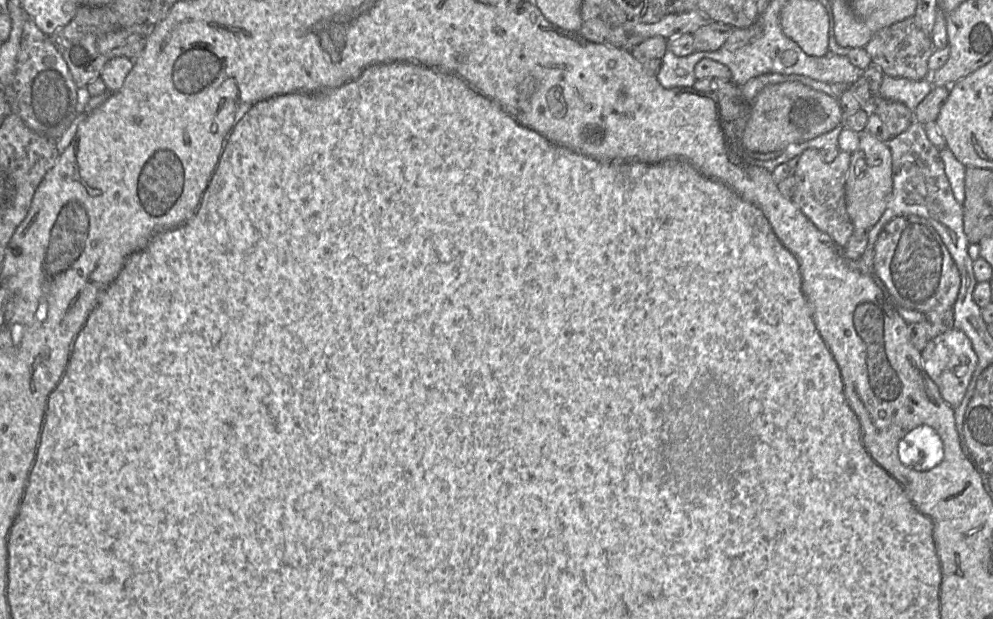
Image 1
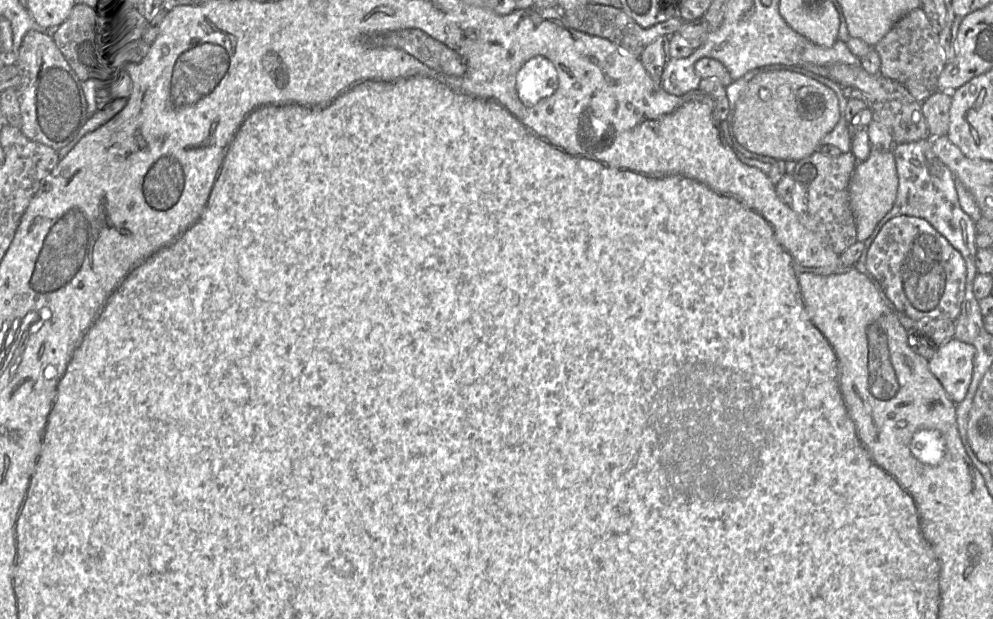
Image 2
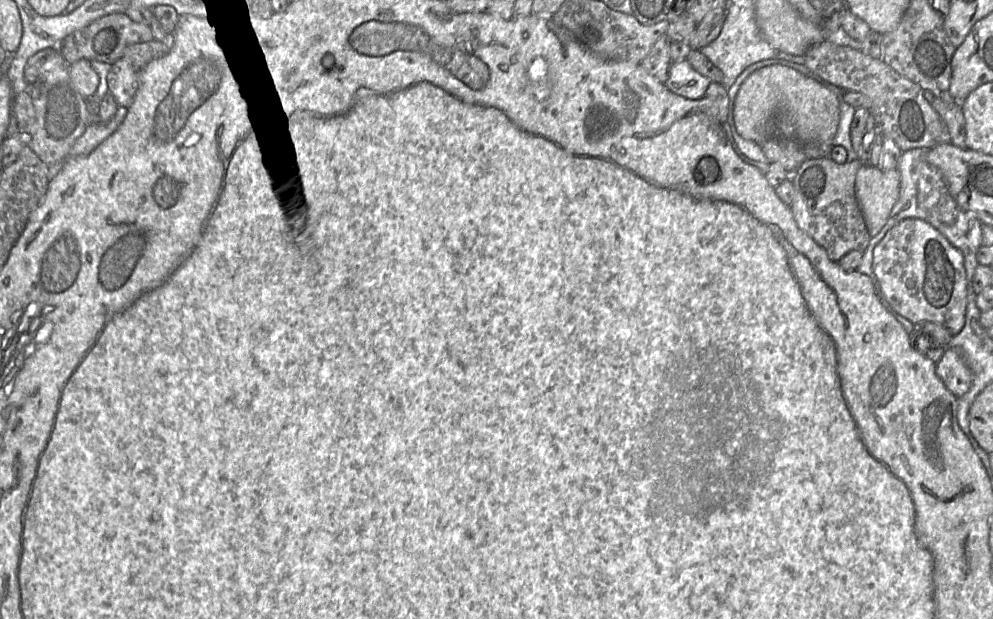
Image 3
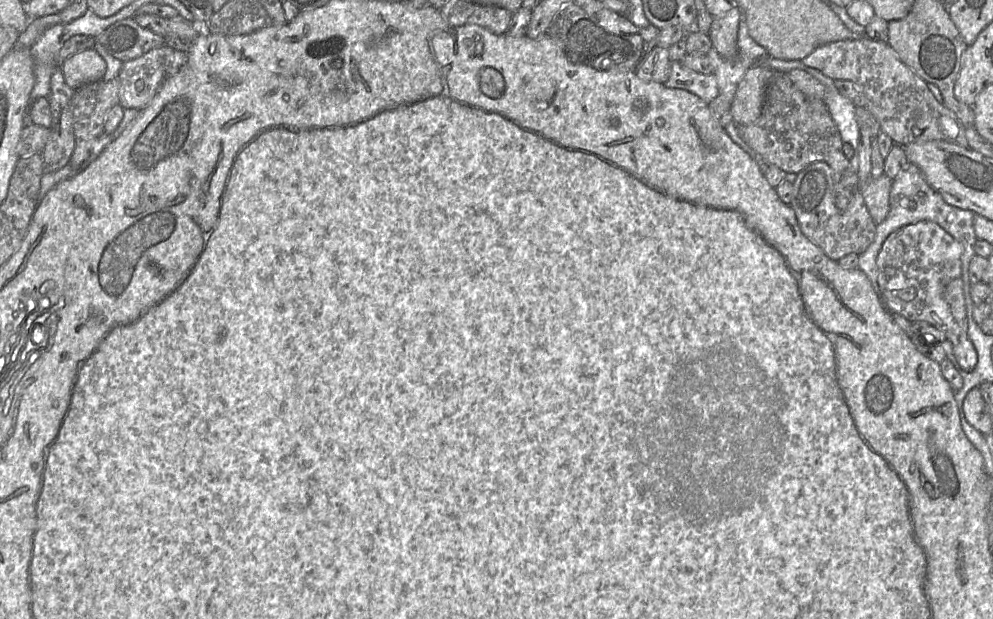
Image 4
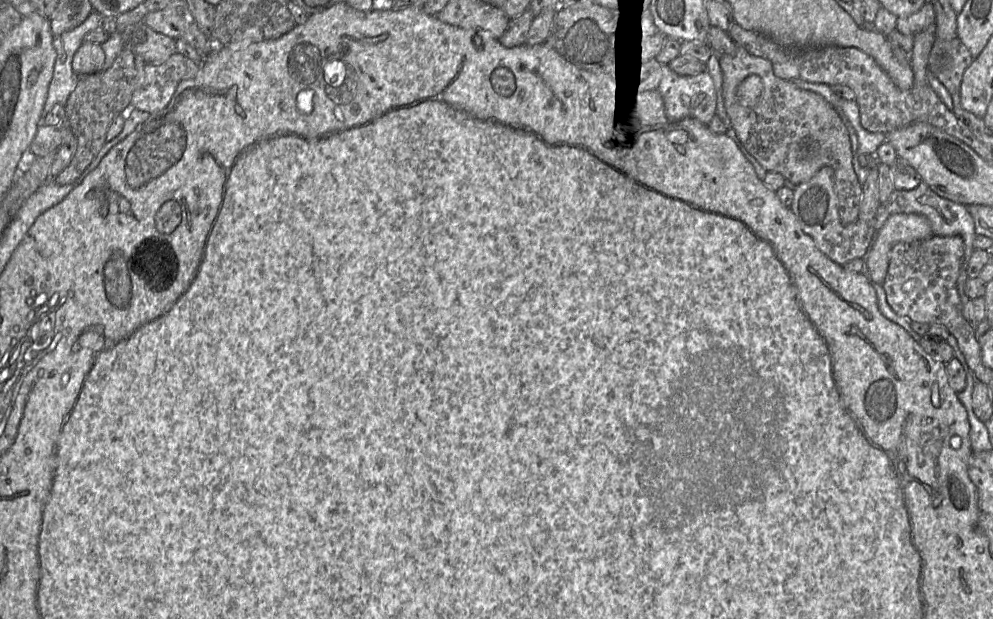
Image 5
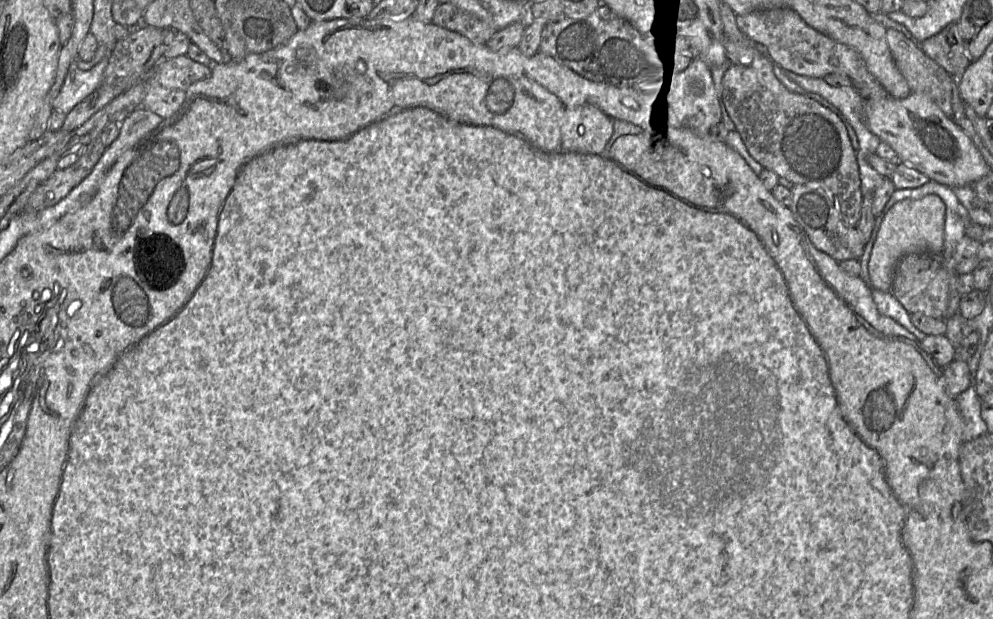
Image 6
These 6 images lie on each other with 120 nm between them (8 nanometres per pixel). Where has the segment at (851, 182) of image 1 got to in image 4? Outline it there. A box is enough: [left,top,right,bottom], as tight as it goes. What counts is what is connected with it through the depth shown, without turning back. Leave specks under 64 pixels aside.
[861,174,893,225]

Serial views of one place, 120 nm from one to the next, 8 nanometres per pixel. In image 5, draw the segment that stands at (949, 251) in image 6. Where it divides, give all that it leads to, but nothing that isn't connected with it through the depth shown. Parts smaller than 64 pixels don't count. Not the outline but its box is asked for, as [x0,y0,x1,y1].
[875,182,977,305]

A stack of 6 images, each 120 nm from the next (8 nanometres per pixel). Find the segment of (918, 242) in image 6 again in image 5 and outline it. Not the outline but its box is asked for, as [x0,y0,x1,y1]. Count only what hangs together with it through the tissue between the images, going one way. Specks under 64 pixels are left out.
[866,213,931,284]

